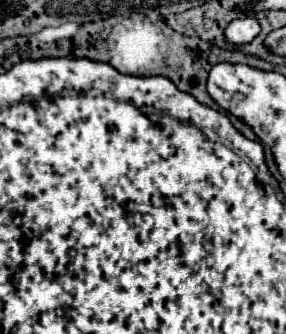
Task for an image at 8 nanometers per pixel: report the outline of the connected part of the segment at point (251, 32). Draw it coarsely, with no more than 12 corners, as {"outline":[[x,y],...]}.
{"outline":[[239,17],[225,27],[229,45],[243,45],[259,35],[253,17]]}

